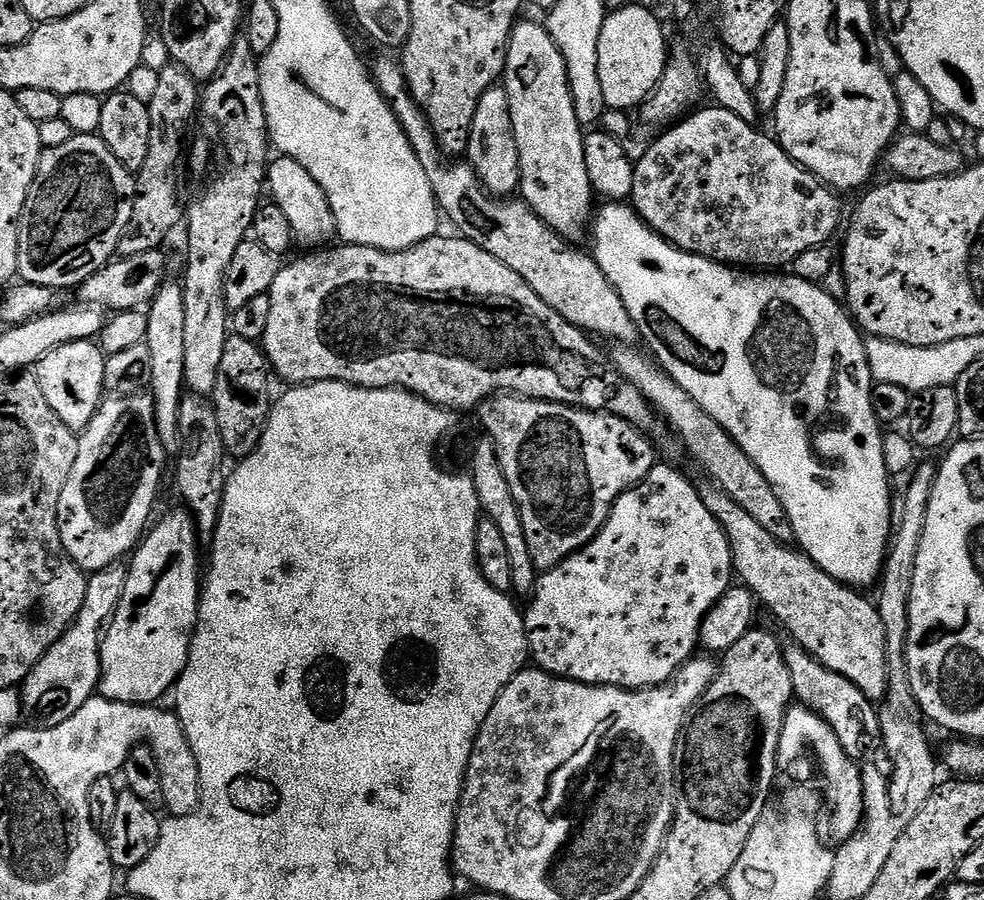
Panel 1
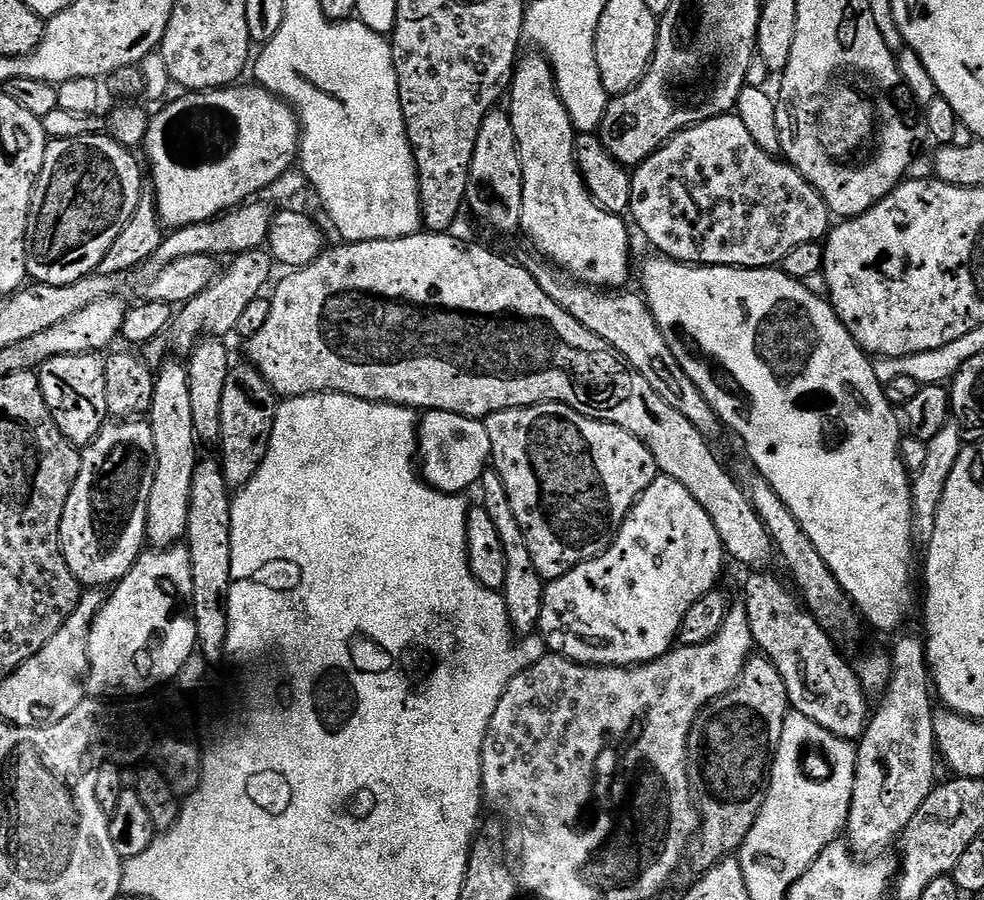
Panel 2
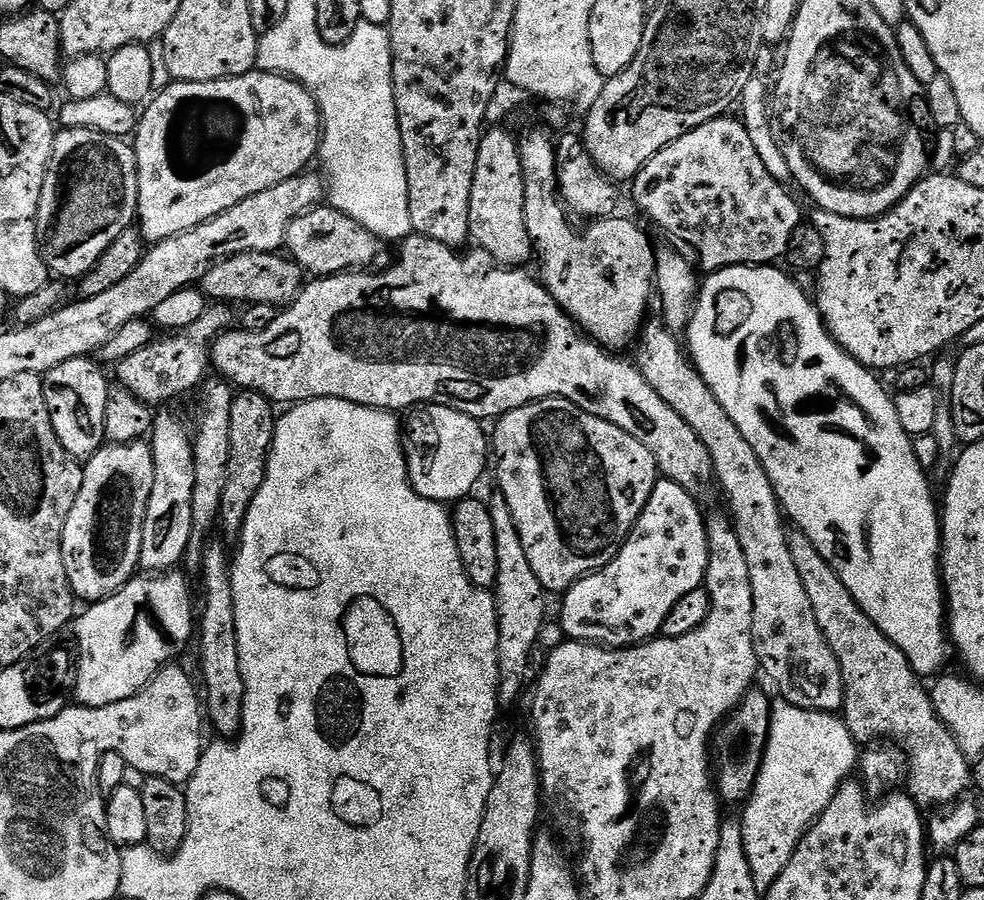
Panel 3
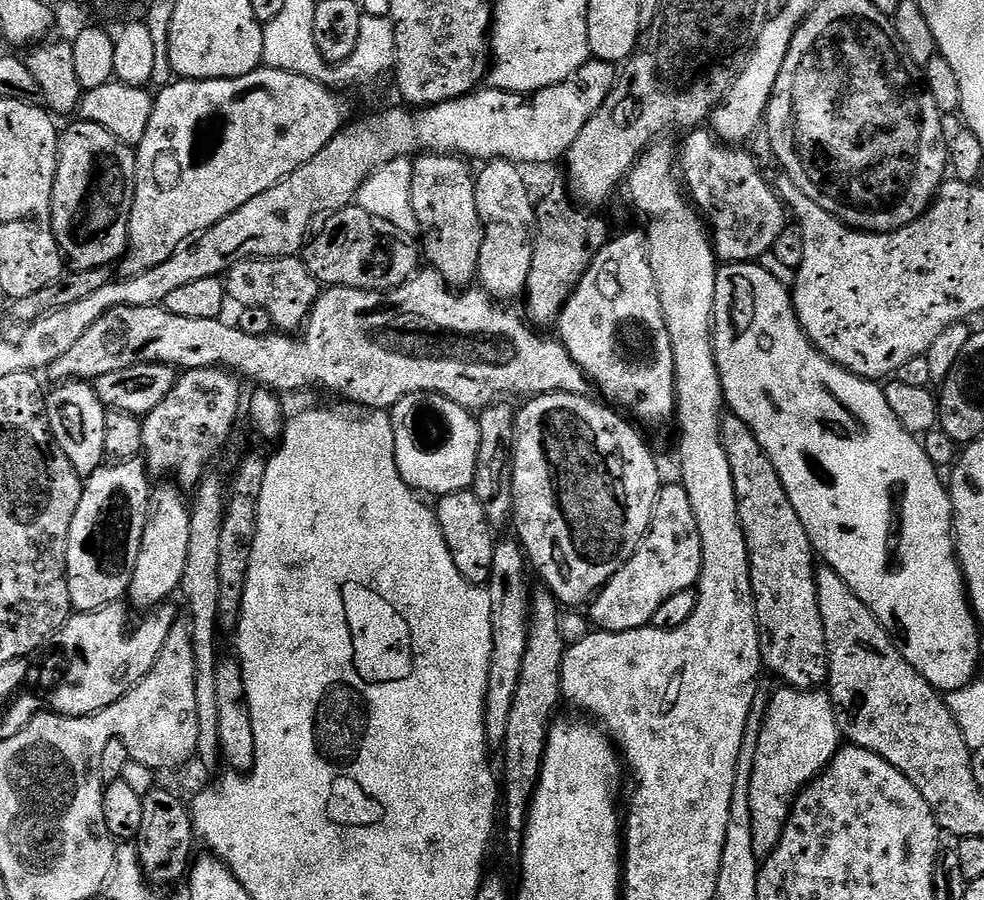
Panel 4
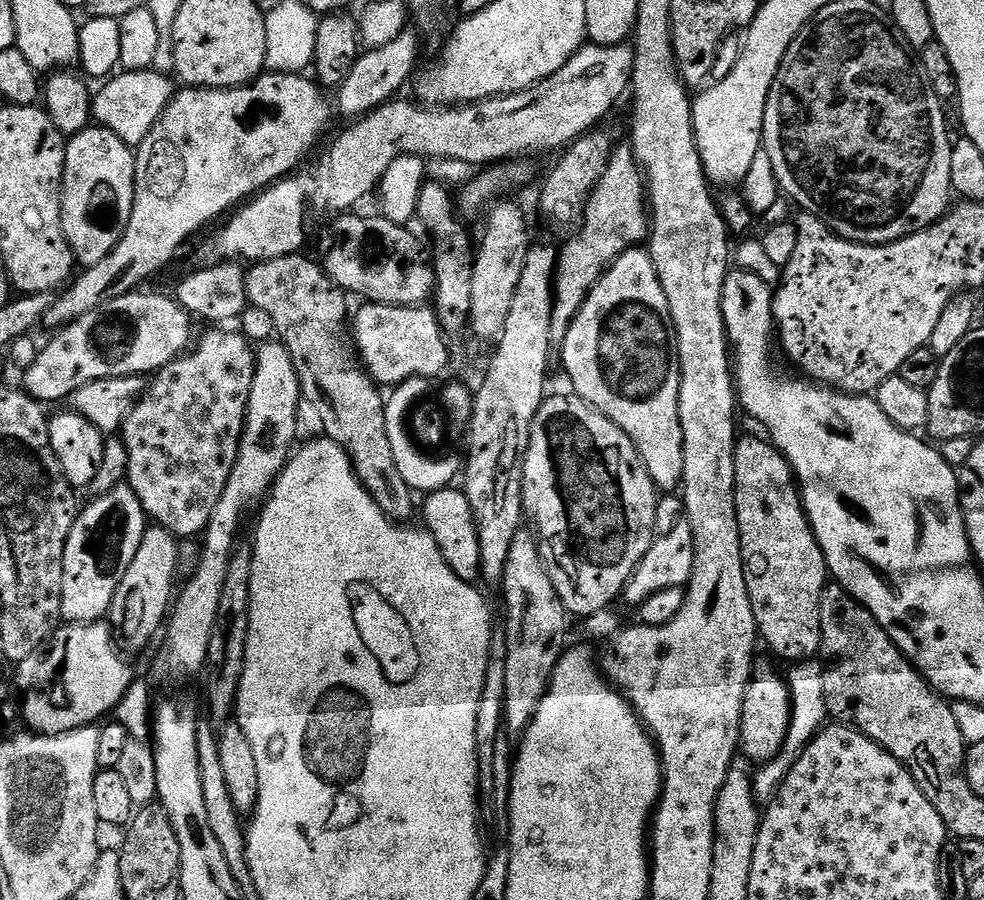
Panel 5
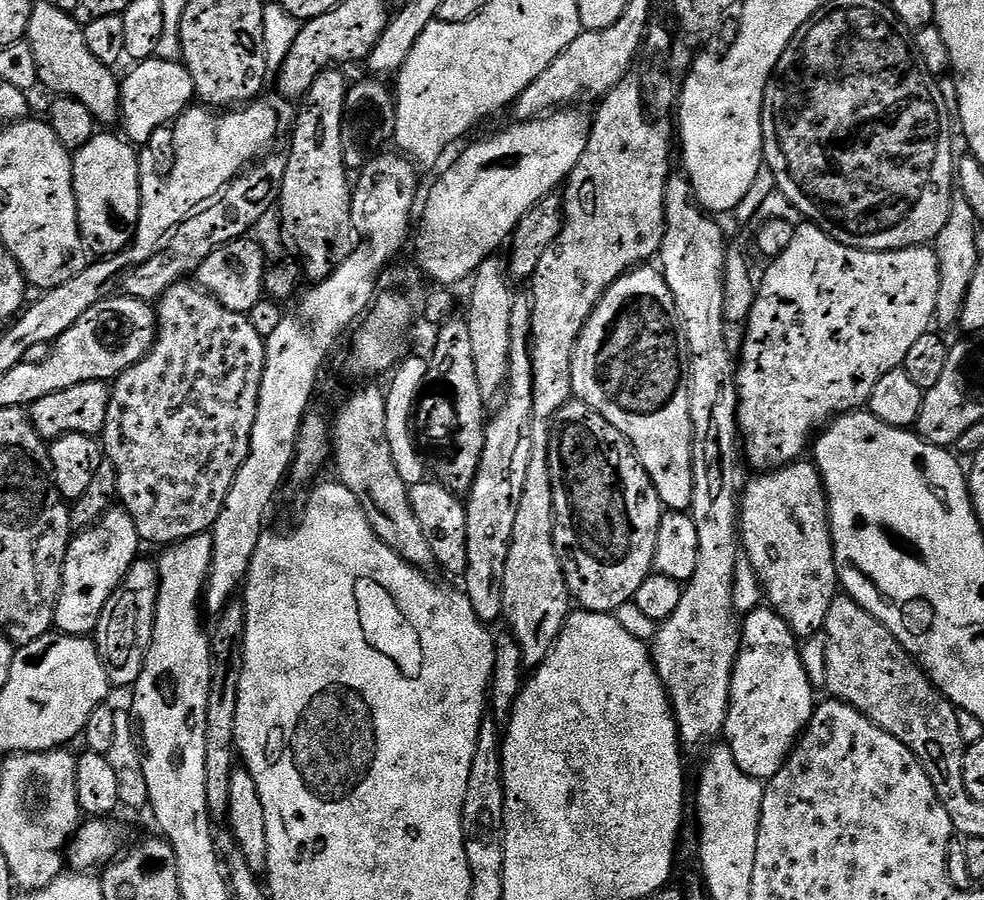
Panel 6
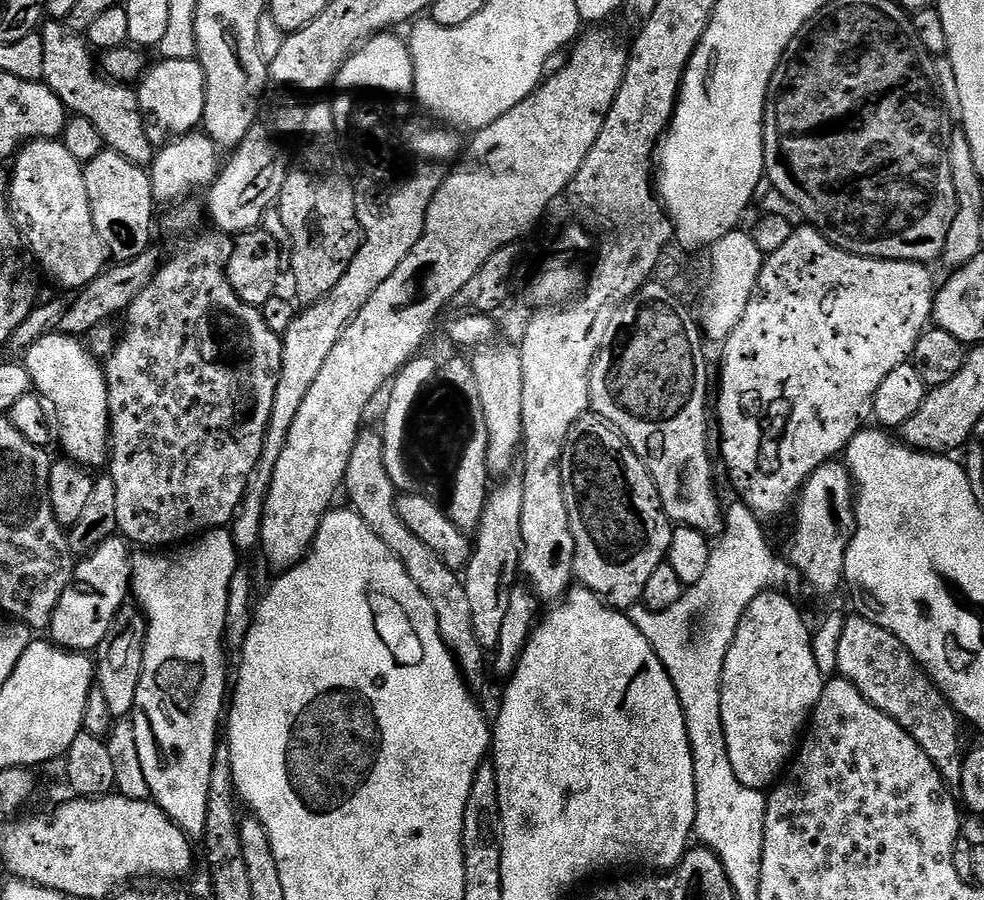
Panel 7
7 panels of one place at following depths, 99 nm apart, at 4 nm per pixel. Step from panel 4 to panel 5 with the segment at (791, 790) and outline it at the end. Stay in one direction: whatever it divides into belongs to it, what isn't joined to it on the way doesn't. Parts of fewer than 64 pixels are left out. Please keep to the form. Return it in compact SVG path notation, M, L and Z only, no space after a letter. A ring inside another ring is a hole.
M819 659L801 660L793 663L789 672L786 672L788 689L792 695L792 717L790 718L790 730L786 734L784 748L773 760L761 764L754 772L754 787L756 799L767 802L775 796L780 784L786 778L788 771L794 766L799 752L806 747L811 740L820 733L826 721L829 719L826 706L826 686L824 685L825 665Z

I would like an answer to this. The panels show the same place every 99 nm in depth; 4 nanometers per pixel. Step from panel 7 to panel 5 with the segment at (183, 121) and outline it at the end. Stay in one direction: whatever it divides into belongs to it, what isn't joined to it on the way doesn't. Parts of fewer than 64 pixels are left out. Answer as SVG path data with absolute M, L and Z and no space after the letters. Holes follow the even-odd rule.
M124 70L113 75L103 85L105 88L95 93L92 102L95 123L118 134L118 138L122 138L122 142L126 142L129 146L139 146L150 134L158 118L164 115L166 106L172 100L174 95L172 80L171 75L155 70L141 72Z

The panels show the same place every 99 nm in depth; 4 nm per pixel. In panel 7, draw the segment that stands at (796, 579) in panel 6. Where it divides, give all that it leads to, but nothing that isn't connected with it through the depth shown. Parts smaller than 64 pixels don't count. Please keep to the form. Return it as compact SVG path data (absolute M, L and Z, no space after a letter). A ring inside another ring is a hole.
M829 462L818 466L814 474L804 483L800 495L794 504L796 512L796 529L792 532L793 548L786 553L793 569L804 575L804 580L816 592L832 592L844 584L844 567L846 550L852 540L852 531L856 529L856 506L854 503L854 481L847 467L840 462Z

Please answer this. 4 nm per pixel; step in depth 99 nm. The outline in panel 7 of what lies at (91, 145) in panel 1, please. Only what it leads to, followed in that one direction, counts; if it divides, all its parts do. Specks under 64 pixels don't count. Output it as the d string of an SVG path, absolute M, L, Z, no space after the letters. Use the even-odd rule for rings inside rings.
M105 150L89 164L83 165L86 195L90 197L90 214L94 218L94 230L104 243L107 255L113 261L133 260L138 254L149 251L152 240L152 177L141 165L122 158L122 154Z

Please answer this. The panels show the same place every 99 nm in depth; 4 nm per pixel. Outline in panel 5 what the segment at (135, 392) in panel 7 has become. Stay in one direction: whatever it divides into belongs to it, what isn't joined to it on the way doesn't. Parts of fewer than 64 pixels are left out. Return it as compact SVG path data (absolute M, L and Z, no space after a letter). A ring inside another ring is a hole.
M220 326L213 327L208 331L212 332L206 333L201 340L199 337L191 350L185 352L183 356L179 356L177 360L170 361L168 365L151 377L144 395L130 410L122 429L122 439L129 459L126 479L128 487L134 490L134 494L138 494L138 502L142 502L145 517L153 525L165 528L167 532L171 532L177 538L183 538L183 536L188 536L184 538L196 538L208 528L210 514L214 514L214 506L218 506L218 498L222 498L222 490L226 490L226 482L230 482L230 470L234 470L234 462L238 460L240 439L244 433L244 423L250 402L250 386L254 386L254 374L256 373L254 345L251 340L244 337L243 332L239 330L224 332L228 330Z

